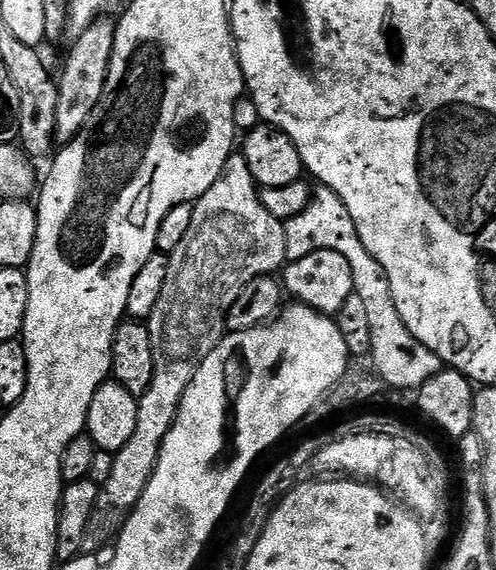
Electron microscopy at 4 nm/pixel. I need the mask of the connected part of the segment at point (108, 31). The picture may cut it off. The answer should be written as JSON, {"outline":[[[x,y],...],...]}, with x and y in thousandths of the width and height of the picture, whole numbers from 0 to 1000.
{"outline":[[[202,32],[169,53],[147,72],[141,84],[141,100],[133,105],[133,121],[125,133],[115,135],[117,170],[113,172],[113,218],[109,228],[111,247],[131,256],[161,235],[161,228],[177,214],[185,193],[194,193],[194,179],[202,179],[202,165],[210,165],[210,144],[218,137],[222,104],[230,86],[230,51],[234,47],[228,33]]]}

